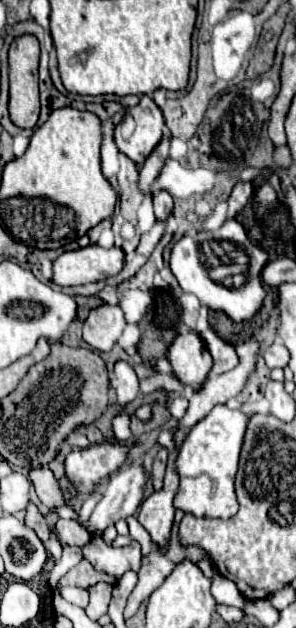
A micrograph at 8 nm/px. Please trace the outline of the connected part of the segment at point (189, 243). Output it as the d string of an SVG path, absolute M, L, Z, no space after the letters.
M235 219L225 221L221 229L211 231L211 239L227 239L227 241L231 241L231 243L235 241L235 243L239 243L239 245L243 245L245 249L251 251L251 265L249 265L251 275L247 277L247 283L245 283L241 289L227 289L227 287L217 285L215 281L211 281L209 273L205 271L203 263L199 261L199 245L201 245L201 243L199 243L199 239L193 239L193 237L183 237L183 239L179 239L179 241L173 245L171 259L169 259L171 271L173 271L173 275L177 277L179 285L183 287L183 291L185 291L185 293L193 293L193 295L199 299L199 303L205 305L207 309L225 313L225 315L227 315L231 321L235 321L235 323L249 321L249 319L253 319L253 315L261 309L263 299L265 299L265 295L267 295L265 285L263 285L263 279L261 279L261 271L263 271L263 267L269 263L271 253L269 253L267 249L263 249L263 247L251 243L251 239L249 239L245 227L243 227L239 221L235 221Z

